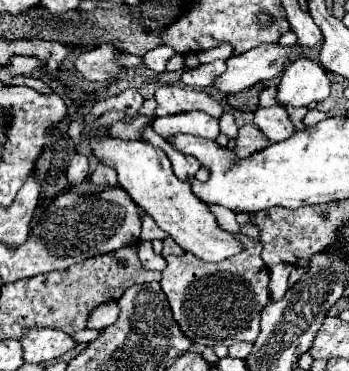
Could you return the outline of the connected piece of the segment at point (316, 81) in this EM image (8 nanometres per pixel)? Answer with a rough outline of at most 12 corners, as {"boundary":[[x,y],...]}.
{"boundary":[[308,58],[288,64],[278,102],[306,106],[330,94],[326,70]]}

